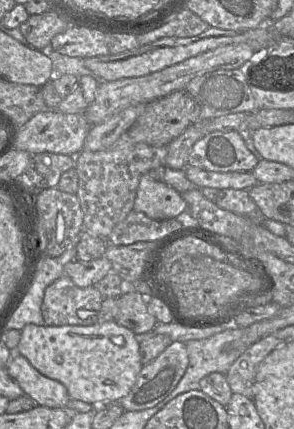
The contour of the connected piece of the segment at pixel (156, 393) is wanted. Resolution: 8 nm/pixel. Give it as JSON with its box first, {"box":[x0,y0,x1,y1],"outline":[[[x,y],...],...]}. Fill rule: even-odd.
{"box":[118,341,189,411],"outline":[[[172,341],[171,344],[153,361],[144,365],[131,391],[118,403],[125,411],[141,411],[152,408],[161,402],[178,385],[189,363],[184,342]]]}

